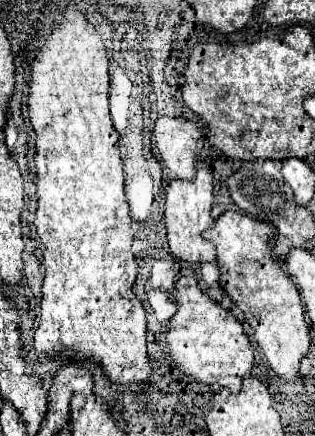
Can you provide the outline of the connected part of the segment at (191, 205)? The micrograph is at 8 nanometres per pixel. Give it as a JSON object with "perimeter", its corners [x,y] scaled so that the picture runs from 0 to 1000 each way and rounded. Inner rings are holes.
{"perimeter":[[[625,374],[625,397],[613,415],[575,415],[543,411],[524,443],[524,521],[530,521],[530,553],[543,567],[543,580],[600,603],[638,603],[663,599],[683,603],[683,567],[638,544],[644,530],[676,521],[670,498],[670,470],[676,470],[676,415],[670,392],[651,374]]]}

